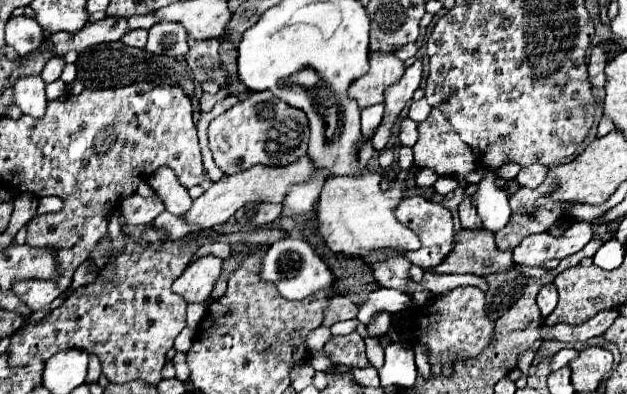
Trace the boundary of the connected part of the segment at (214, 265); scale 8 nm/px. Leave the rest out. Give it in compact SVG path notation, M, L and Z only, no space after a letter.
M206 255L190 263L182 275L172 283L172 291L182 295L188 305L206 303L210 299L212 287L220 277L222 259Z

